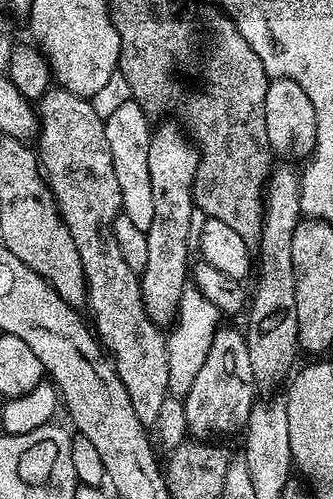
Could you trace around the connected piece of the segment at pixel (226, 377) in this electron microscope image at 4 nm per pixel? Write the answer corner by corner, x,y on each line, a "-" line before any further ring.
221,325
214,333
214,340
207,352
206,361
191,383
191,389
183,396
189,435
202,441
212,440
213,435
233,435
249,422
253,404
258,402
259,388
255,372
251,370
251,353
247,353
247,341
240,330

